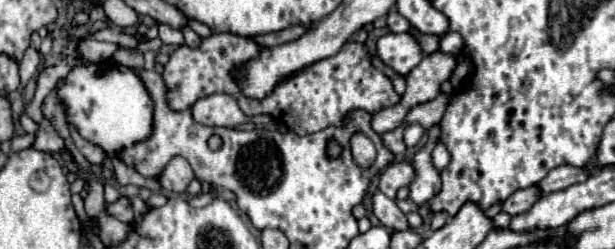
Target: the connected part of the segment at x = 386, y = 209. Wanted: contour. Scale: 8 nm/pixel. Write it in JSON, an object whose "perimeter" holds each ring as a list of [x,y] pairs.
{"perimeter":[[[382,192],[372,196],[372,212],[376,214],[376,218],[392,228],[394,232],[402,232],[402,230],[410,230],[410,224],[406,220],[406,216],[402,214],[402,210],[396,206],[394,200],[390,200],[388,196],[384,196]]]}

